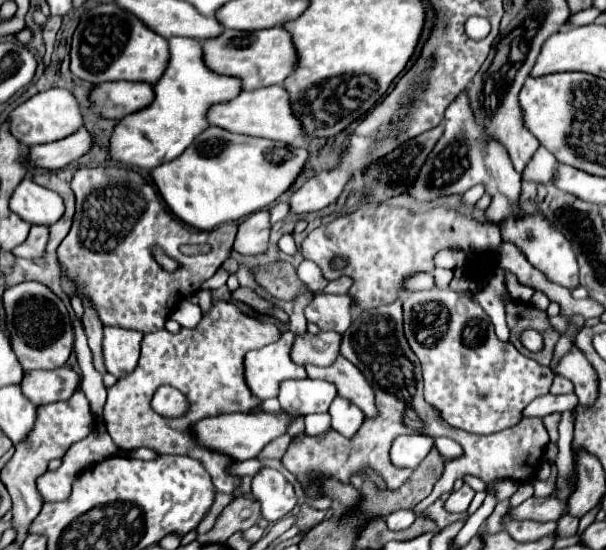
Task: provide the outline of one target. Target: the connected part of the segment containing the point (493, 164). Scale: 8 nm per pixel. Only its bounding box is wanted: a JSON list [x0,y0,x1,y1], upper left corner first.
[411,89,521,223]

